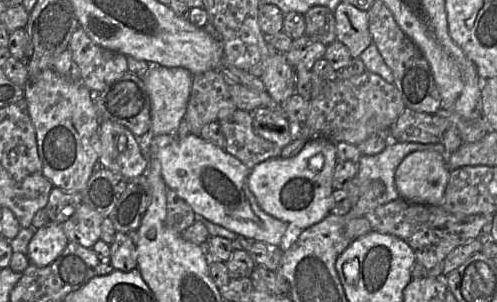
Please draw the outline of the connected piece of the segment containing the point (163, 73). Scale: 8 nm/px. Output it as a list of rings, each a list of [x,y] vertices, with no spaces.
[[[152,65],[143,81],[151,102],[152,134],[176,135],[187,111],[193,74],[180,67]]]

